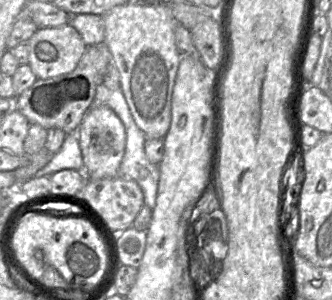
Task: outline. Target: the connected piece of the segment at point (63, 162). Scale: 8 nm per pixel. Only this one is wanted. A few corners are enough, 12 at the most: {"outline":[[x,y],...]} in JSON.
{"outline":[[77,133],[66,135],[60,150],[35,177],[64,169],[84,171]]}

